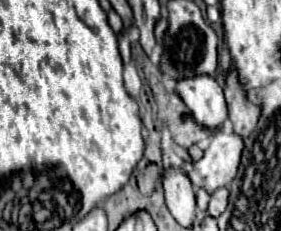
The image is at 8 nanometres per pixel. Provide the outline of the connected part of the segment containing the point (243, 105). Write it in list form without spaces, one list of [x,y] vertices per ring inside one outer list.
[[[231,67],[229,75],[227,75],[227,83],[225,83],[225,99],[227,99],[227,107],[229,107],[229,119],[233,123],[235,133],[239,133],[239,137],[247,137],[249,133],[253,133],[257,119],[261,115],[261,109],[257,105],[253,105],[243,89],[239,87],[237,81],[237,71],[235,67]]]

